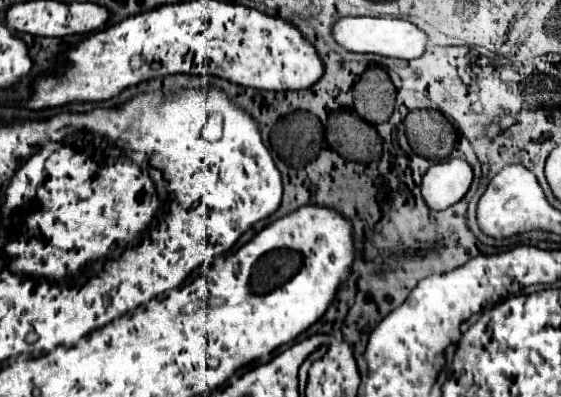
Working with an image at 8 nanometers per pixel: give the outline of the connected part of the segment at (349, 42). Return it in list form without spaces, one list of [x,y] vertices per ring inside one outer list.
[[[341,17],[333,23],[331,35],[335,43],[351,53],[373,53],[393,59],[421,57],[427,45],[427,35],[413,23],[393,17]]]

